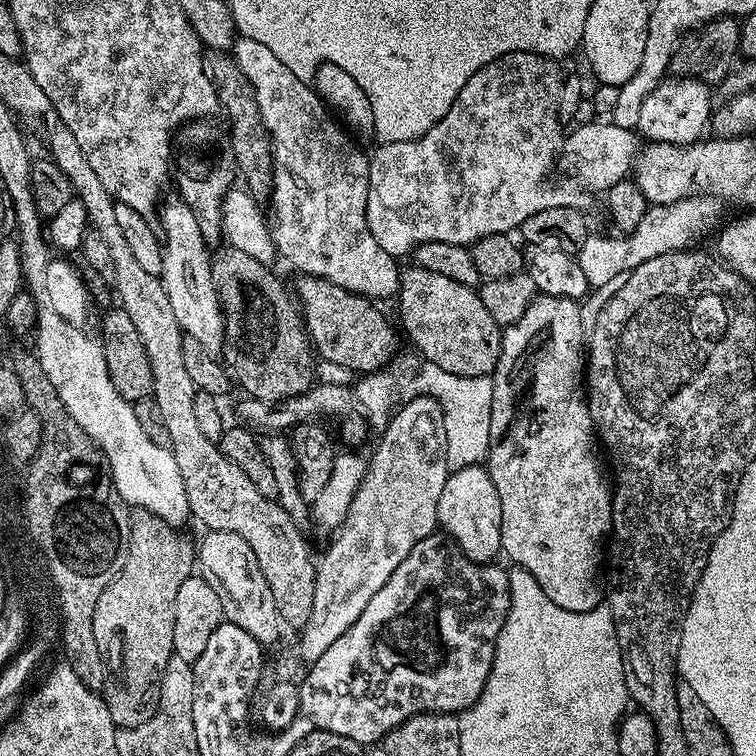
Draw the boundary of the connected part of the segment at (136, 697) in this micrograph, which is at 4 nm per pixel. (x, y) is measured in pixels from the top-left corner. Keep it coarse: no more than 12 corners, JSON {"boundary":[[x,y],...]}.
{"boundary":[[137,508],[94,606],[120,632],[117,728],[156,713],[194,544]]}

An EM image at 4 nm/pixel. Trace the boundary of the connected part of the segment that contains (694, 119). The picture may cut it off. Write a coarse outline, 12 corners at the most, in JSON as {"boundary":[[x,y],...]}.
{"boundary":[[665,79],[642,102],[639,135],[697,143],[714,103],[699,80]]}

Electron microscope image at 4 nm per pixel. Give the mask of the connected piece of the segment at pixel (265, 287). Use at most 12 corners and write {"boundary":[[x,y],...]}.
{"boundary":[[211,259],[223,363],[273,404],[314,383],[314,352],[269,265]]}

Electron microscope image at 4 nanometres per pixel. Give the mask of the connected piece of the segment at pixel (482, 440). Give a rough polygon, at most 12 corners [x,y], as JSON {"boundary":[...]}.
{"boundary":[[421,363],[408,388],[443,410],[451,471],[488,456],[493,382]]}

